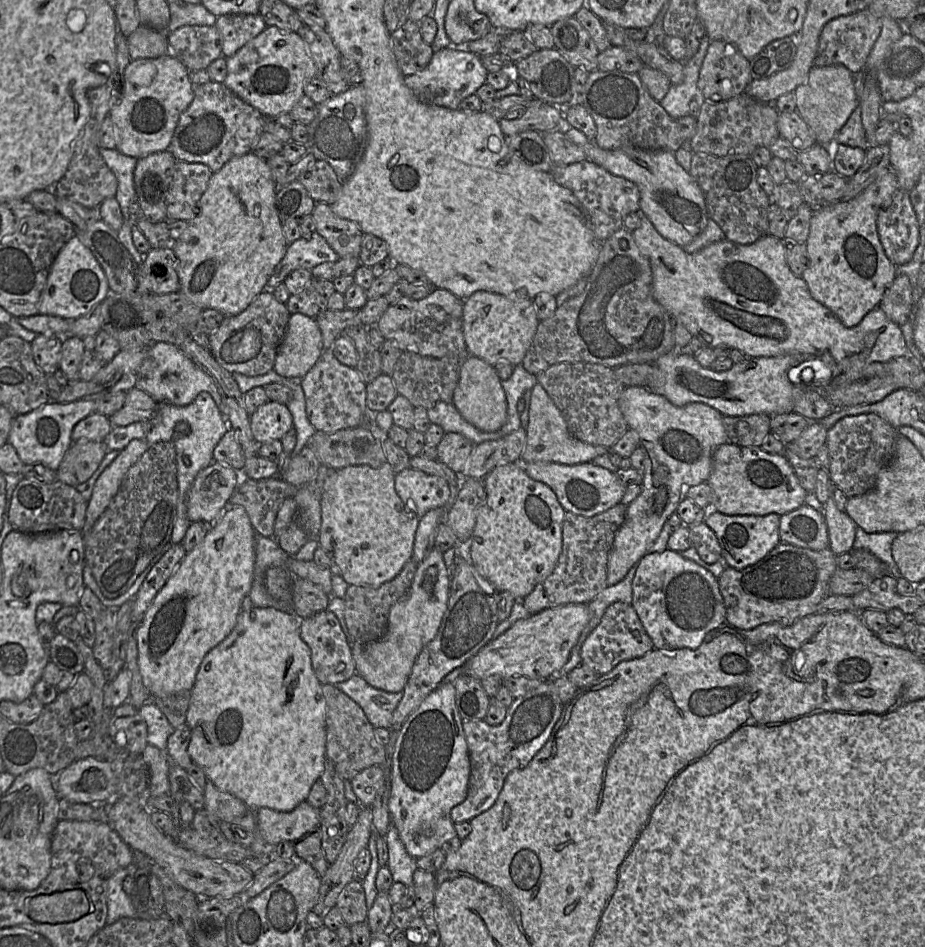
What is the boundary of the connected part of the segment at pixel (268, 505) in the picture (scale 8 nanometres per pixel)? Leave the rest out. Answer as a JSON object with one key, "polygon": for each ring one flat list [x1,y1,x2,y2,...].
{"polygon":[[243,469,236,471,240,472,240,484,230,498,230,506,243,506,249,515,255,531,263,536,273,537,274,525,280,507,287,498,295,496,299,487,286,482,280,476,254,480,245,476]]}

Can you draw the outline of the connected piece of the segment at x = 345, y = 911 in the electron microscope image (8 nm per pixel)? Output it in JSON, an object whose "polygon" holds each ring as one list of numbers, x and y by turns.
{"polygon":[[354,878,343,888,338,896,336,907,348,926,367,921,369,909,361,880]]}

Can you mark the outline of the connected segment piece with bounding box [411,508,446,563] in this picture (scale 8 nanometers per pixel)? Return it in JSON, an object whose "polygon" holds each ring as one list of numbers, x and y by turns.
{"polygon":[[435,508,420,518,411,559,421,563,429,555,434,548,436,531,440,524,445,522,445,515,445,508]]}

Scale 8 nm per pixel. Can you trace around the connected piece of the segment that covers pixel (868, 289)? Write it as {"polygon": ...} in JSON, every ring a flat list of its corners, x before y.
{"polygon":[[888,168,855,198,814,209,809,235,805,242,809,264,801,277,807,283,811,296,831,310,848,328,857,326,869,311,878,307,884,292,898,274,896,266,884,251,877,228,880,210,891,204,893,194,898,189,896,173]]}

